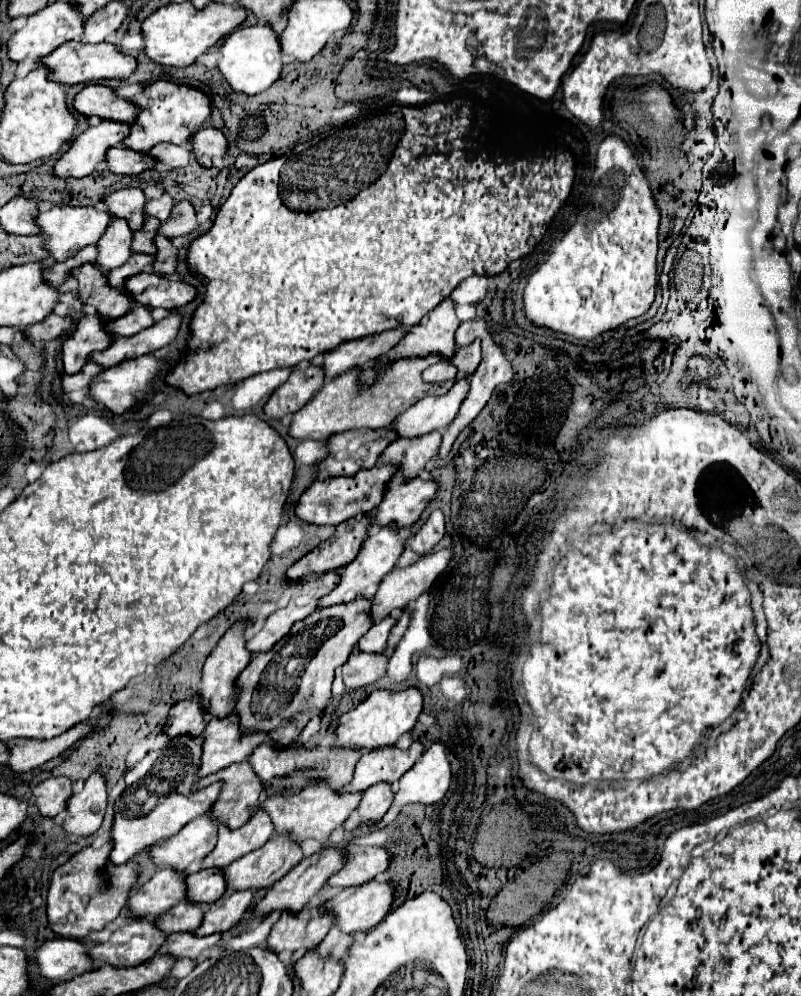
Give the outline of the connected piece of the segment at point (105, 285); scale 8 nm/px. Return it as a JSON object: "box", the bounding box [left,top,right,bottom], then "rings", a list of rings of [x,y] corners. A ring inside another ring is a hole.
{"box":[72,264,132,320],"rings":[[[84,264],[76,270],[72,270],[72,276],[80,282],[80,296],[86,304],[96,306],[96,310],[108,318],[114,320],[118,316],[124,316],[132,308],[130,296],[126,296],[122,290],[116,290],[110,286],[106,272],[98,270],[96,264]]]}

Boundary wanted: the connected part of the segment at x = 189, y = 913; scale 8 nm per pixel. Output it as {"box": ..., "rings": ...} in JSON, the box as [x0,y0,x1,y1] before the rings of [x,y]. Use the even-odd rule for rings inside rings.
{"box":[158,900,206,934],"rings":[[[184,900],[182,904],[170,908],[160,920],[158,928],[166,934],[172,932],[194,932],[202,924],[202,914],[206,912],[204,904],[194,904],[190,900]]]}

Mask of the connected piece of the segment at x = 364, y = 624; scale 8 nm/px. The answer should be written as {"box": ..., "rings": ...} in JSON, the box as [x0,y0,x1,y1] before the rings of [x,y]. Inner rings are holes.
{"box":[236,598,372,746],"rings":[[[358,598],[350,604],[338,604],[314,612],[306,620],[294,624],[288,636],[270,652],[256,654],[252,664],[246,666],[246,672],[238,676],[240,692],[236,714],[240,716],[242,732],[270,732],[278,746],[296,742],[306,722],[324,710],[330,698],[334,670],[348,660],[354,644],[372,628],[372,624],[370,600]]]}

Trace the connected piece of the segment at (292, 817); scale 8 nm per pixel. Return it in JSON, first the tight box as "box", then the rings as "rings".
{"box":[260,784,364,842],"rings":[[[326,784],[322,786],[310,786],[310,788],[304,788],[300,790],[298,794],[294,796],[270,796],[266,798],[264,802],[260,802],[260,808],[264,808],[274,826],[276,826],[276,832],[292,832],[292,836],[296,840],[308,840],[308,838],[314,838],[318,842],[326,840],[330,836],[330,832],[338,826],[342,826],[342,822],[348,820],[350,812],[354,812],[354,808],[358,808],[358,800],[362,800],[364,792],[354,792],[354,794],[348,794],[348,792],[338,792]]]}

